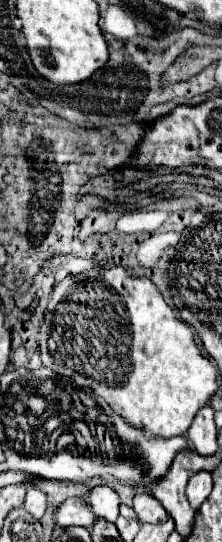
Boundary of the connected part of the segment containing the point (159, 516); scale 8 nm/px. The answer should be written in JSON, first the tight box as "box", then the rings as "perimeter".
{"box":[133,493,169,523],"perimeter":[[[137,493],[135,495],[135,503],[133,503],[135,513],[139,515],[141,523],[163,523],[169,519],[167,511],[163,509],[163,505],[149,493]]]}

